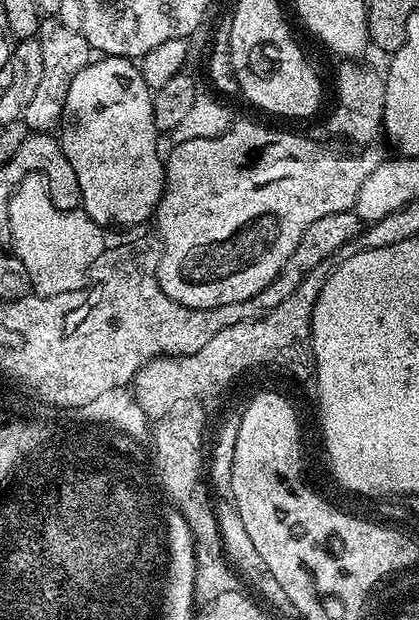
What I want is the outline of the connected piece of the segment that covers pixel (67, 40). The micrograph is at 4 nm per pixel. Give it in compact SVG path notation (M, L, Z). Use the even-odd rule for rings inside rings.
M54 17L43 20L39 27L38 40L42 49L42 75L33 84L34 91L24 109L23 124L33 132L51 132L61 120L63 102L66 99L71 77L87 66L92 59L92 48L77 28L58 23Z

